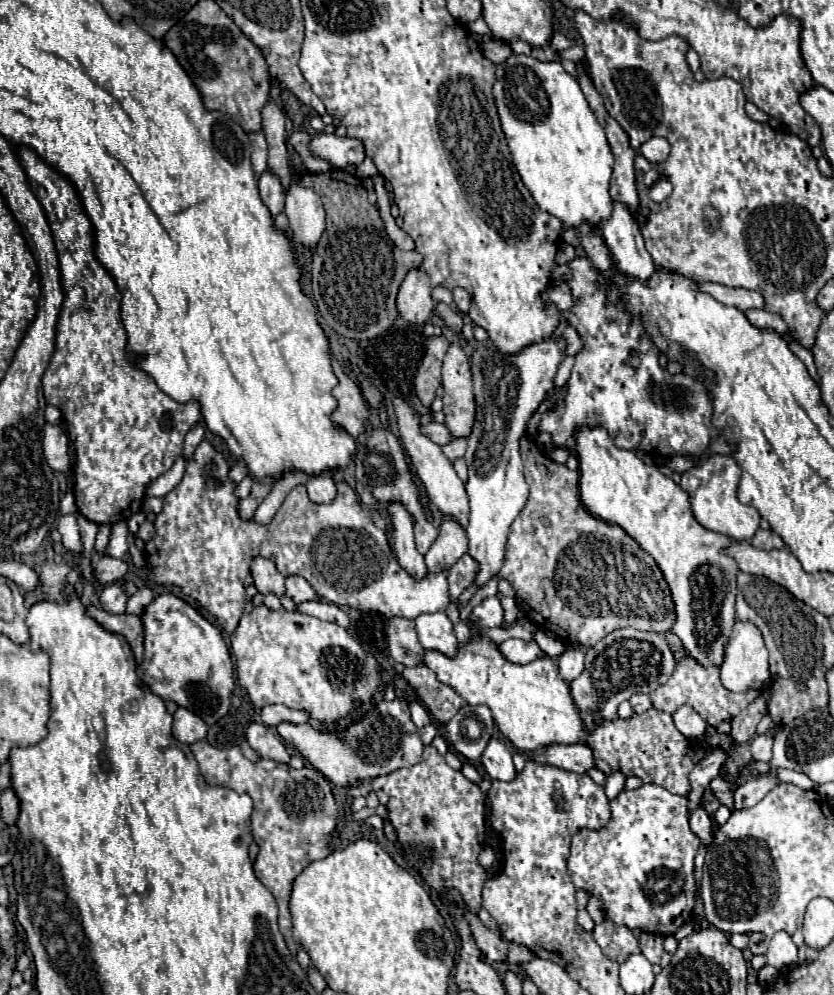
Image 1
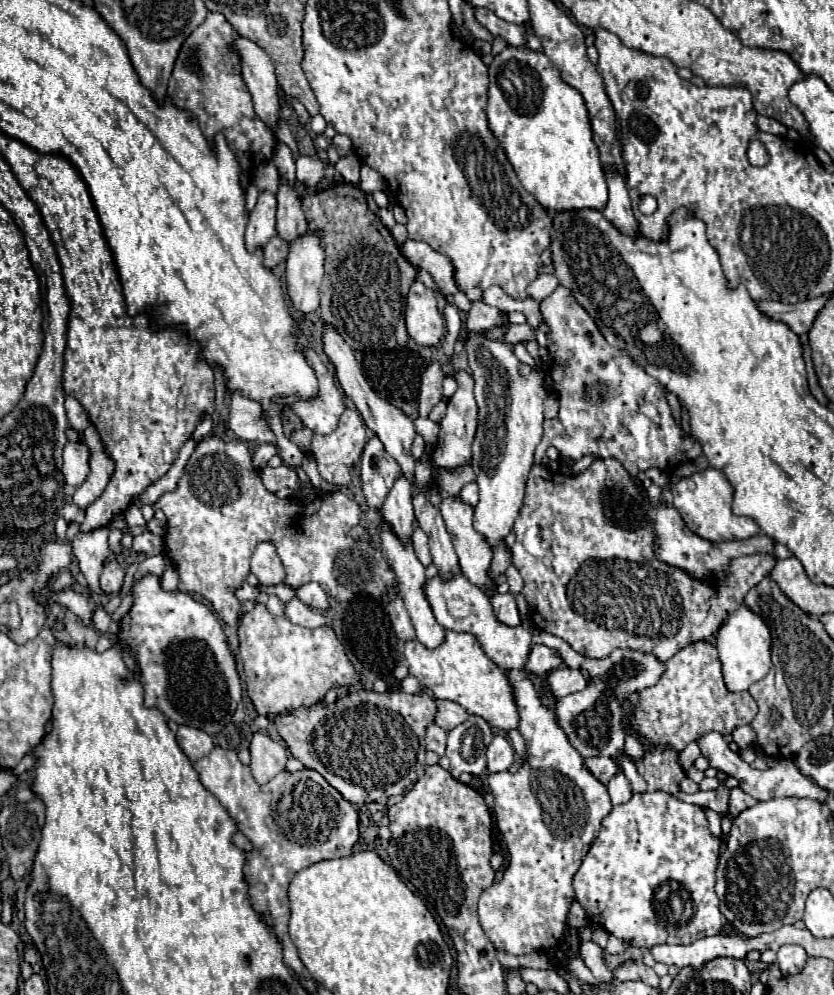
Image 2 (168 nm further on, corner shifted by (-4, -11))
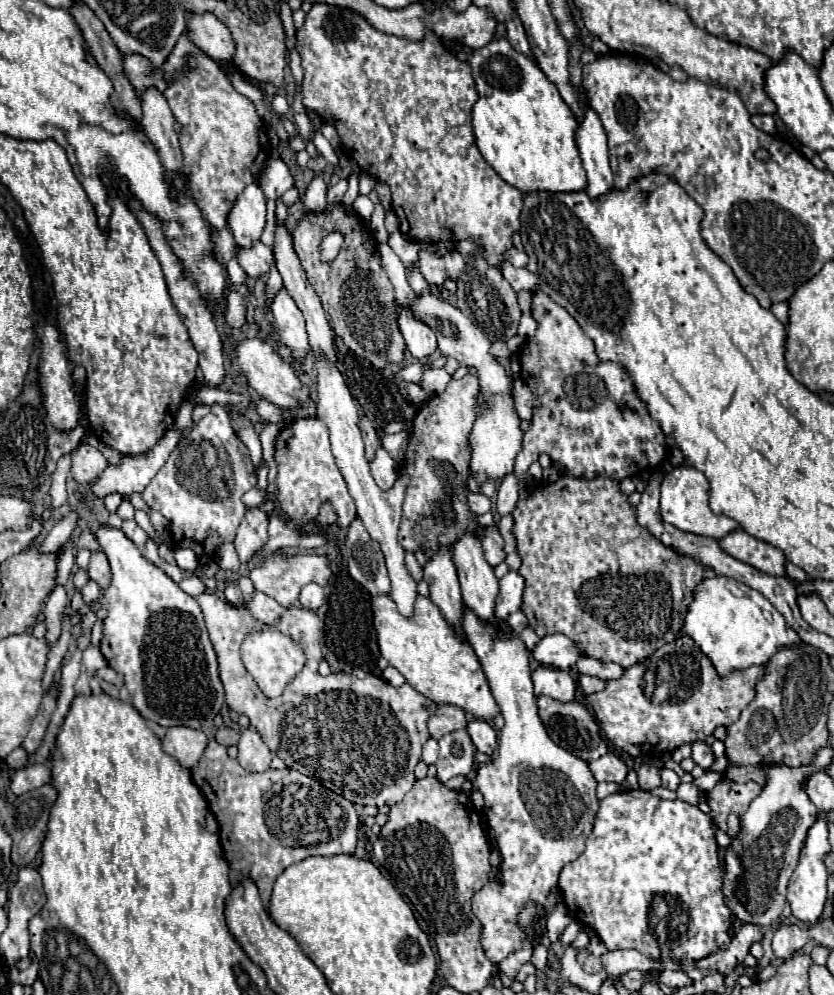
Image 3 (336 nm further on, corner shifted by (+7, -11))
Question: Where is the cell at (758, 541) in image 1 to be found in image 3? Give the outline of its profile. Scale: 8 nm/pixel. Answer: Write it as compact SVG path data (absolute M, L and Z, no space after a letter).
M562 476L554 484L534 488L528 500L518 500L512 512L512 532L522 556L518 572L526 578L522 612L540 638L554 632L566 634L586 656L616 662L622 668L642 662L660 646L678 638L696 584L702 578L714 576L714 570L658 542L646 528L638 526L636 515L636 507L620 492L618 482L604 476L594 480Z

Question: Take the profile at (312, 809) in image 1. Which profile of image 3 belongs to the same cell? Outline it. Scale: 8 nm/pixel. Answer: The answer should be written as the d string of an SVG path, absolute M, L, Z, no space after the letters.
M210 740L204 756L192 768L192 778L220 824L220 844L230 864L232 886L242 874L250 876L260 888L266 908L276 878L288 866L308 856L354 854L356 850L360 820L354 804L310 776L290 768L250 774L226 754L222 744Z

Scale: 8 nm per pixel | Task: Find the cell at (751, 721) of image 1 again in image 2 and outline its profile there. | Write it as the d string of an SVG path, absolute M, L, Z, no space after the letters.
M717 772L717 780L719 780L719 790L713 790L713 792L695 792L695 794L685 794L685 792L679 792L677 798L683 800L683 802L689 802L689 804L695 804L699 808L709 808L713 812L717 812L721 818L727 816L727 806L729 806L729 788L725 786L725 780L729 778L729 774L723 774L723 772Z

